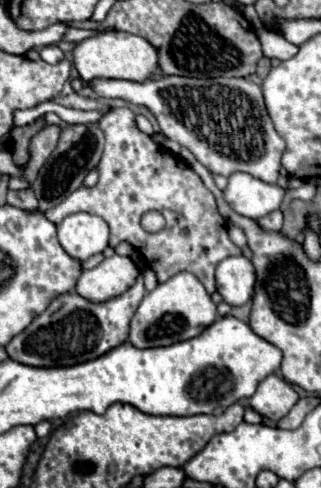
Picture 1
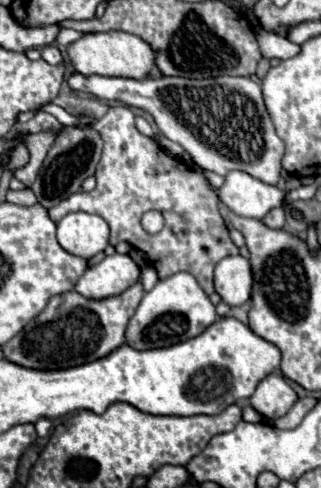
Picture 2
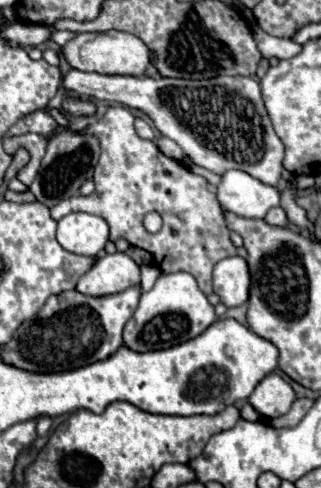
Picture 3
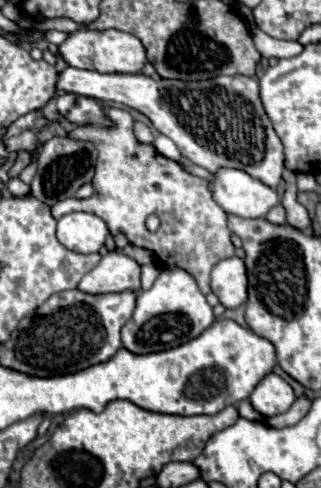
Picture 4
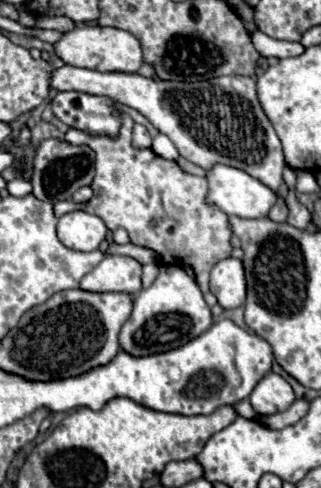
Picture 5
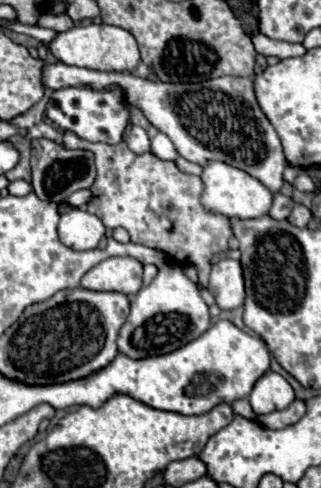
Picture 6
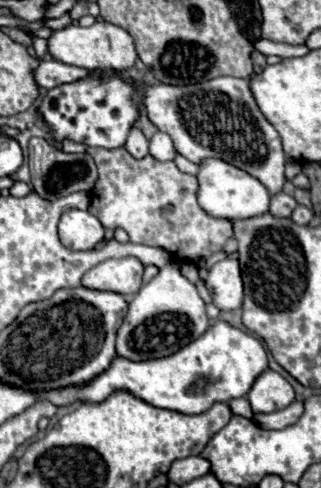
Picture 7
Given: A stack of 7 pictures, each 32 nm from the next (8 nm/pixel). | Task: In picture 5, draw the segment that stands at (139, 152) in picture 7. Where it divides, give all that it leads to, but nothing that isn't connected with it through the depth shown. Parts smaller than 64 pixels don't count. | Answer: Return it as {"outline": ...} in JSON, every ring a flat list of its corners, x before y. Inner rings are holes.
{"outline":[[134,124,134,144,138,148,148,148,152,144,152,136,142,124]]}

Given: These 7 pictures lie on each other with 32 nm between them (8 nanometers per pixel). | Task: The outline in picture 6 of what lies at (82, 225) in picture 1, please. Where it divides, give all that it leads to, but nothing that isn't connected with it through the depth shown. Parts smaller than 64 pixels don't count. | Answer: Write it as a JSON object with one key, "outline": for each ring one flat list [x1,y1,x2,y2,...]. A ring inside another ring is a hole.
{"outline":[[72,208,60,216,58,236,72,250,94,250,106,236,106,226,98,216]]}

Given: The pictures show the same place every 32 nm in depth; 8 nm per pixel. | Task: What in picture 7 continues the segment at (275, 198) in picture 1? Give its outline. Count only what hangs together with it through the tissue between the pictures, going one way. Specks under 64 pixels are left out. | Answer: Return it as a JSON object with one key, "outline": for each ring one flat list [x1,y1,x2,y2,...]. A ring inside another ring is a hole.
{"outline":[[204,160,198,172,198,202,210,216,220,216,228,220,262,216,270,208,270,192,248,172,224,162,224,160]]}

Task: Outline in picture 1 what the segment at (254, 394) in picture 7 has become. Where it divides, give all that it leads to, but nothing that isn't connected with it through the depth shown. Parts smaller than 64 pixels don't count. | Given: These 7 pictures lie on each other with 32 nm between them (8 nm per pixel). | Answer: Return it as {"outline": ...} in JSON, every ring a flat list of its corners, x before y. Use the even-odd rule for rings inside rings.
{"outline":[[272,374,264,378,254,392,254,396,248,400,248,404,262,416,270,420,282,420,290,408,298,402,296,390,286,384,278,374]]}

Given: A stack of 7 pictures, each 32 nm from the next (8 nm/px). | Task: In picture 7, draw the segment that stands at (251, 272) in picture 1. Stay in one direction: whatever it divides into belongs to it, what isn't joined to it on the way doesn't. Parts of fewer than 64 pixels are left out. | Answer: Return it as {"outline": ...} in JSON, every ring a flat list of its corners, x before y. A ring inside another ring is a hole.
{"outline":[[232,258,220,260,210,268,206,288,214,298,214,304,220,310,236,310,242,306,244,298,244,286,242,286,242,274,240,264]]}

